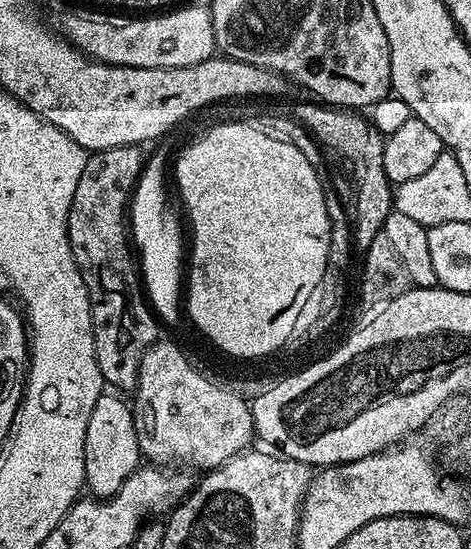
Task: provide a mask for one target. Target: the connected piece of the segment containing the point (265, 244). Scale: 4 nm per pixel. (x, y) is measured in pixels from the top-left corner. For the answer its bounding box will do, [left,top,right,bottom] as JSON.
[173,124,331,359]

